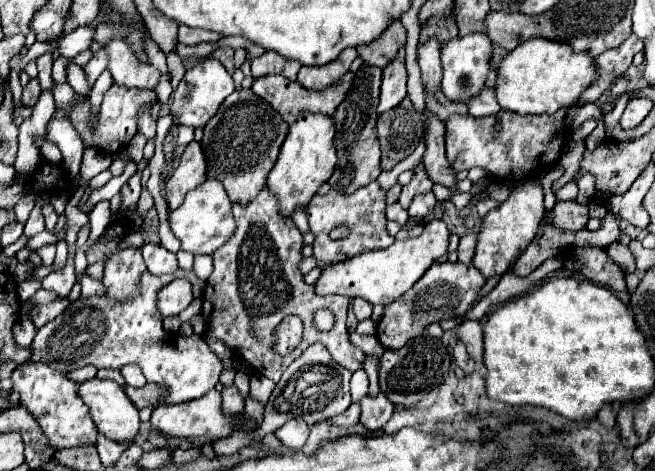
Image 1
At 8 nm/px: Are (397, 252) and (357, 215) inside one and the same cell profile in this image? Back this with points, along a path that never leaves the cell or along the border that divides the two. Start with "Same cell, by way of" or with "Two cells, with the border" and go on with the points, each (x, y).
Two cells, with the border (334, 264), (369, 252), (369, 250), (389, 247), (393, 244), (394, 240)

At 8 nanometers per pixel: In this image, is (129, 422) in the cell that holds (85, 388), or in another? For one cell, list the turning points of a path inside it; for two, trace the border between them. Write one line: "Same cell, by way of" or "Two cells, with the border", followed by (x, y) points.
Same cell, by way of (104, 391)

